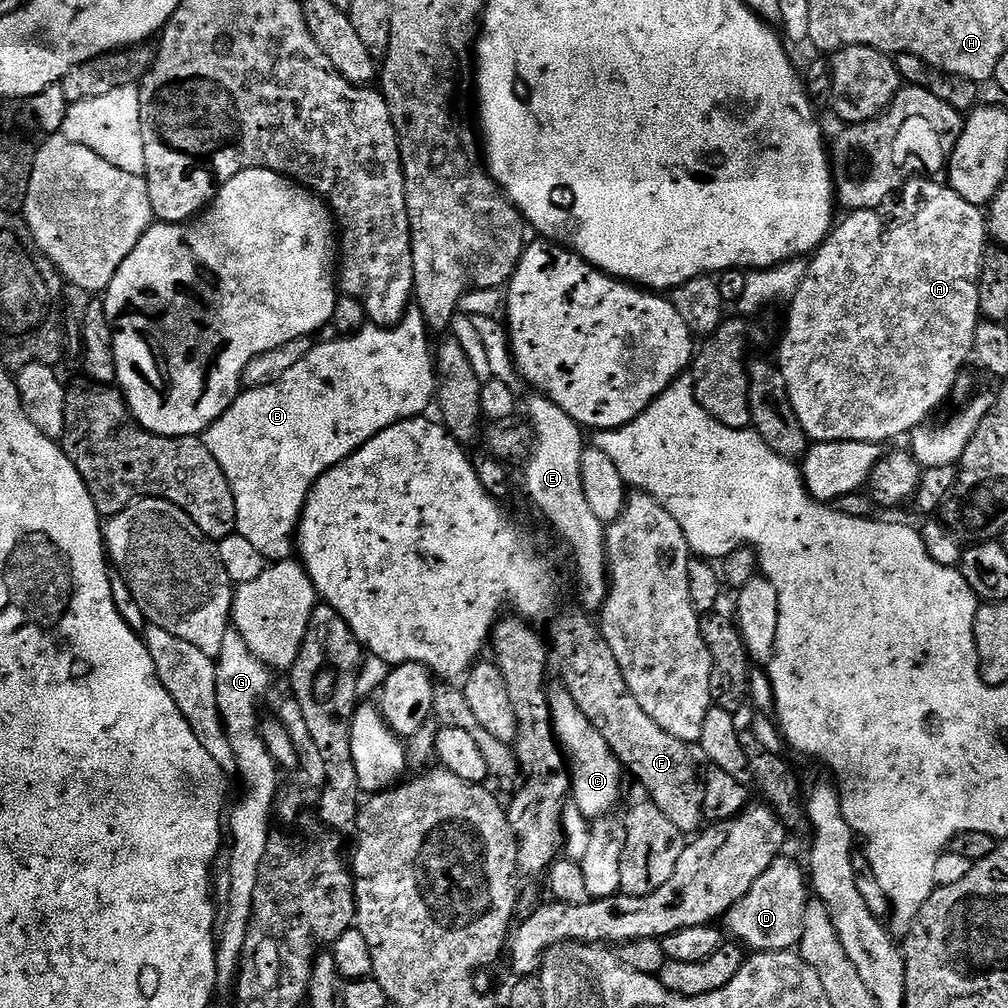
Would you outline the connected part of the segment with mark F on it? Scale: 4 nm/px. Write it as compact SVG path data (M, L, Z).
M561 611L550 624L550 656L555 667L556 664L560 667L560 680L564 683L561 685L602 734L623 767L629 773L632 771L633 778L648 791L650 803L658 806L680 832L699 833L705 823L700 789L702 768L696 765L693 745L674 738L674 734L666 734L666 730L638 706L638 698L630 694L630 686L626 686L626 678L622 678L622 666L618 666L618 658L614 658L614 650L610 650L610 642L606 642L599 623L594 622L587 611L579 611Z

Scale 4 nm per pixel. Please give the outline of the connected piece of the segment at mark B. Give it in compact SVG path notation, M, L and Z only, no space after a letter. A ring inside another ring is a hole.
M412 306L393 328L369 326L353 336L335 338L329 344L317 343L294 370L286 370L283 380L241 391L219 420L202 433L206 450L214 454L218 466L222 466L222 474L226 474L226 482L230 482L236 507L236 532L251 542L265 561L293 559L300 516L308 493L320 478L382 430L400 420L423 416L428 407L433 407L438 373L428 336L430 329L423 314Z

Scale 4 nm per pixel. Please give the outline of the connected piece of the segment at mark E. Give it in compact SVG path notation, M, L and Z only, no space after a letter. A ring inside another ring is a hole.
M532 394L528 400L528 416L536 433L536 446L523 469L528 496L533 506L556 527L557 534L572 547L572 560L576 563L576 576L580 579L580 600L585 604L581 605L589 613L599 613L610 591L610 573L604 541L606 526L590 511L586 490L582 490L585 433L570 414L539 394Z

